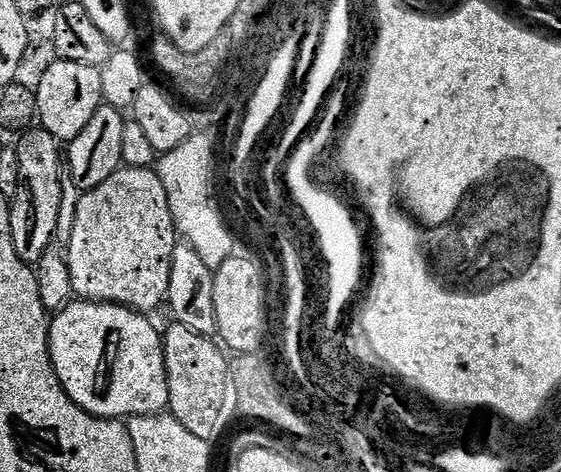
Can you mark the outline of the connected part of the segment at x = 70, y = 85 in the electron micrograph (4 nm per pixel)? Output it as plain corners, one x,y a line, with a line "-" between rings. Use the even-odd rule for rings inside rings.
56,60
50,69
41,75
40,83
34,90
39,124
61,143
67,143
82,135
82,127
86,127
86,123
94,119
94,111
100,109
104,100
99,68
73,61

